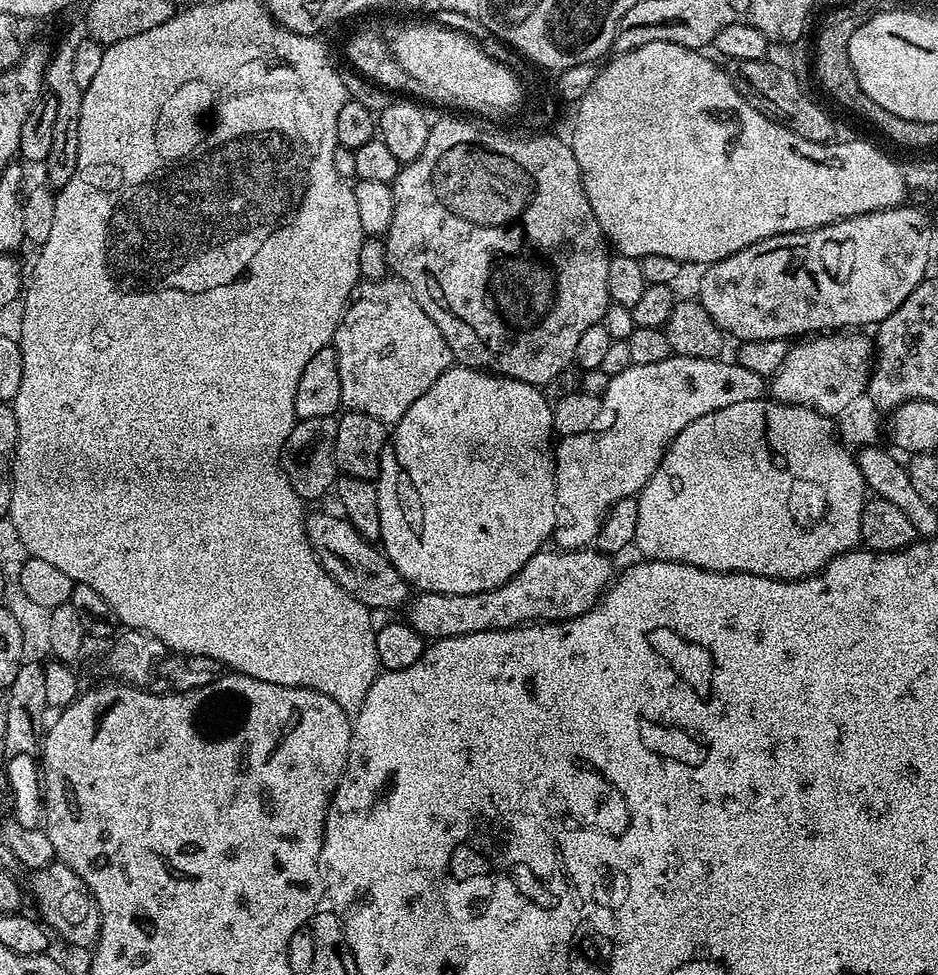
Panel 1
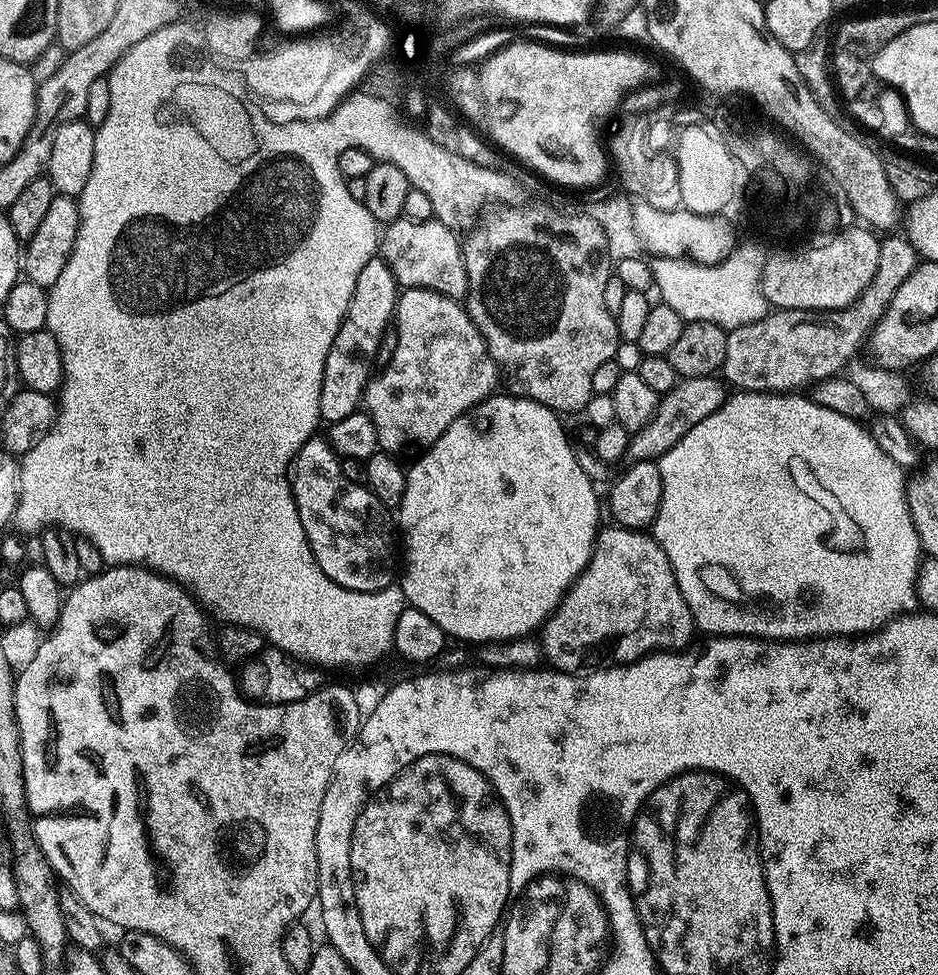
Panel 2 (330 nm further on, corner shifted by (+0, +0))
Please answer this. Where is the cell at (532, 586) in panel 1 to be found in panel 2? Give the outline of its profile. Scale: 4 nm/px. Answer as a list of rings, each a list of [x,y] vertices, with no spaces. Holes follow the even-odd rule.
[[[604,526],[597,531],[596,541],[594,542],[592,553],[590,554],[590,562],[586,562],[582,574],[568,587],[568,593],[560,599],[560,604],[548,615],[547,620],[544,621],[542,627],[539,629],[538,639],[543,659],[547,661],[547,663],[549,660],[549,662],[552,663],[549,665],[551,665],[555,671],[579,673],[581,671],[580,663],[584,660],[584,651],[586,651],[587,648],[594,647],[595,644],[602,643],[603,640],[610,639],[611,636],[616,639],[616,645],[612,648],[613,654],[616,655],[616,658],[614,658],[615,663],[633,664],[635,660],[640,660],[653,652],[687,649],[689,647],[688,643],[692,640],[692,632],[695,633],[697,631],[696,624],[692,621],[692,615],[690,614],[690,606],[686,606],[686,598],[682,598],[682,590],[678,590],[678,582],[674,578],[674,570],[662,550],[662,546],[658,546],[658,542],[652,539],[647,531],[634,528],[621,528],[619,526],[611,527],[612,528],[607,528],[607,526]]]

